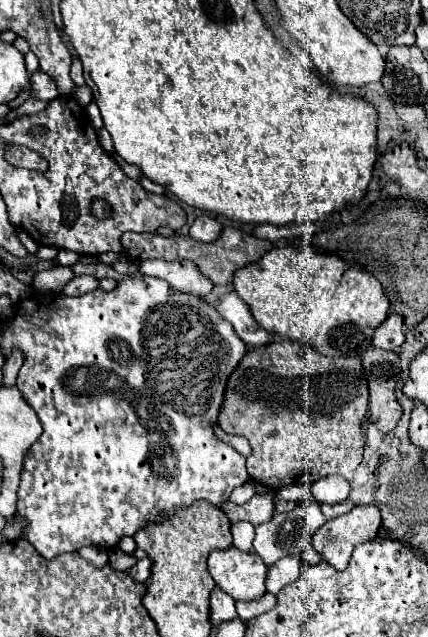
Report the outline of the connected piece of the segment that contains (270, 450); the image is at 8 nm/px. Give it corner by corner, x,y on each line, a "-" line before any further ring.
273,340
265,348
249,348
243,360
229,376
225,388
225,400
219,410
217,424
233,436
243,436
251,444
251,456
247,472
249,476
267,486
281,488
303,478
319,478
339,474
345,480
353,480
357,466
363,460
365,432
363,422
367,416
367,382
363,378
359,358
329,358
313,350
305,350
299,342

